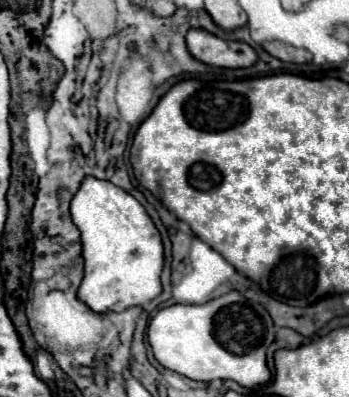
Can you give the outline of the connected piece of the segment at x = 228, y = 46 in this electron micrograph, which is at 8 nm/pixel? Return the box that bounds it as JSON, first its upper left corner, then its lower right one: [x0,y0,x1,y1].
[186,29,256,67]

